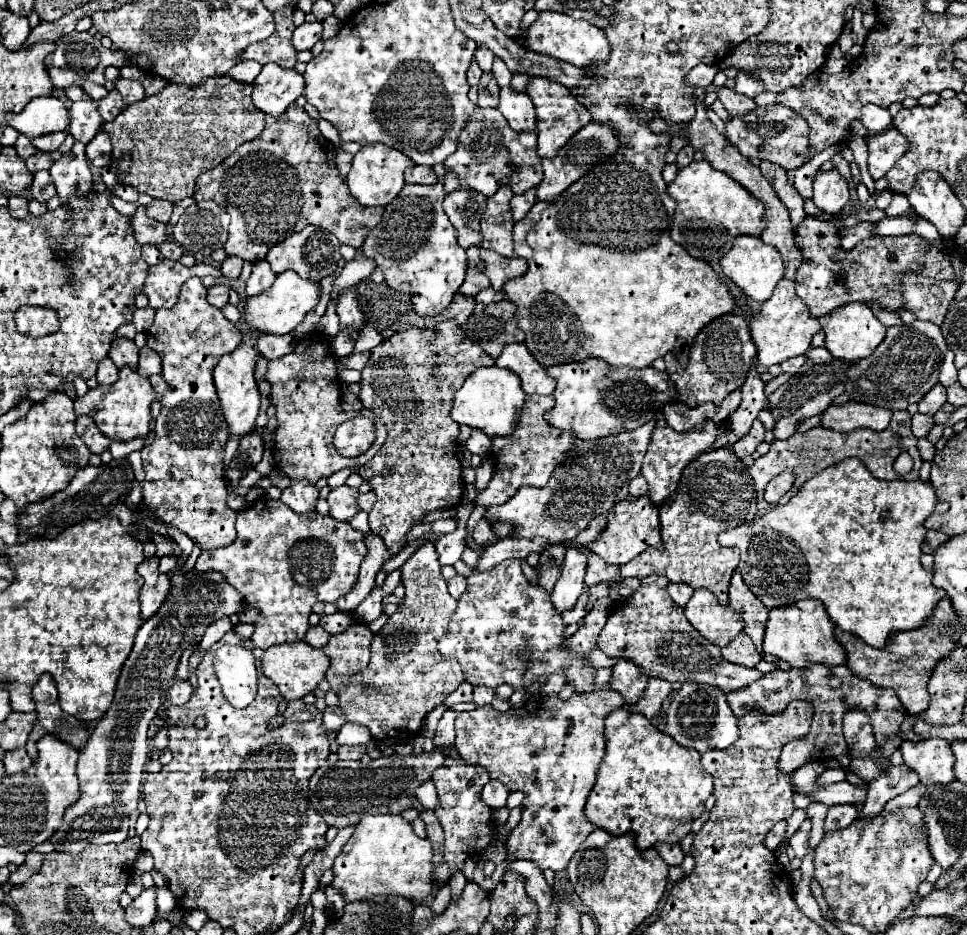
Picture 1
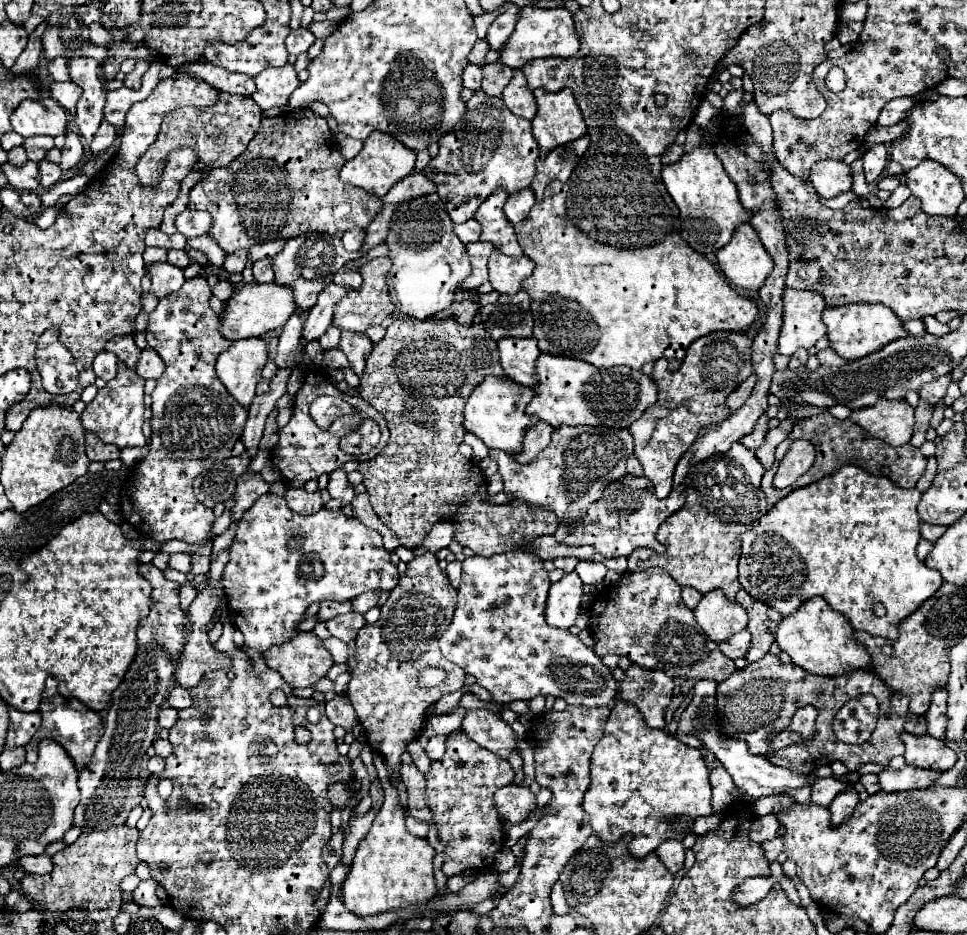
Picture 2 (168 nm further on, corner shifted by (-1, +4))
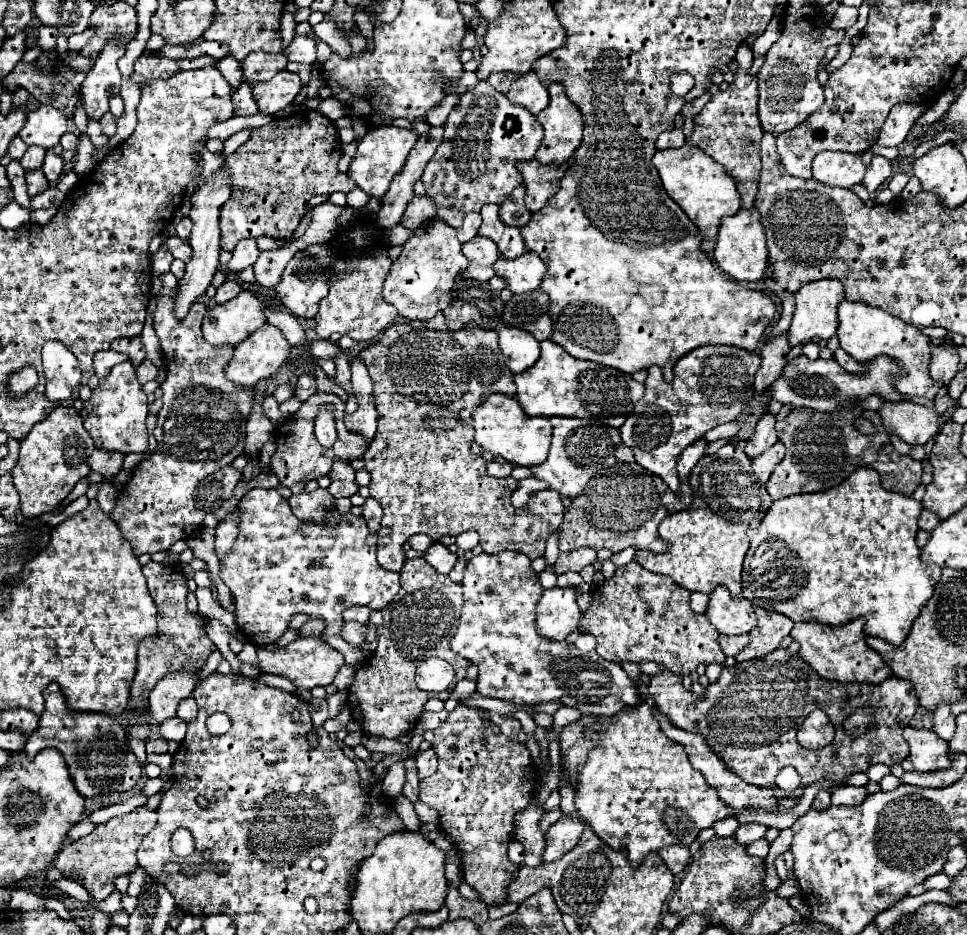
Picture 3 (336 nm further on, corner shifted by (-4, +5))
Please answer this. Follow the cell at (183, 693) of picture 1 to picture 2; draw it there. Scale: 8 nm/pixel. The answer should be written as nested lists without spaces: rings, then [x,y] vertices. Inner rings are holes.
[[[175,686],[171,692],[169,692],[169,698],[167,698],[169,706],[177,708],[177,710],[183,710],[183,708],[189,708],[191,706],[191,696],[185,688],[179,688]]]

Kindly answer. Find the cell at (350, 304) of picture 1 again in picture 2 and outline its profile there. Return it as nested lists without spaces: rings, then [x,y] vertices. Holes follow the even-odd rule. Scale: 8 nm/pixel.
[[[341,332],[341,342],[339,348],[347,354],[349,358],[349,368],[361,378],[363,368],[365,368],[365,360],[369,356],[369,352],[373,350],[371,340],[365,334],[357,334],[357,332]]]

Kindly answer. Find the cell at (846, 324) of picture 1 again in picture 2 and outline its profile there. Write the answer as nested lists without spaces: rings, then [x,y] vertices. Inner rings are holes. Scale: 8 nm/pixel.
[[[843,304],[835,308],[825,308],[823,322],[827,326],[831,348],[845,360],[859,360],[863,356],[869,356],[869,352],[881,350],[891,340],[909,336],[899,316],[895,316],[895,312],[891,312],[883,304]]]

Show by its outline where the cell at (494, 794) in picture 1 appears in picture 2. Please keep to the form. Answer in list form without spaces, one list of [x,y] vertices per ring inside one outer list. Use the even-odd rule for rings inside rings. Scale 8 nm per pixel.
[[[517,784],[499,788],[499,792],[495,794],[495,804],[501,818],[513,826],[521,824],[537,808],[537,802],[531,790]]]

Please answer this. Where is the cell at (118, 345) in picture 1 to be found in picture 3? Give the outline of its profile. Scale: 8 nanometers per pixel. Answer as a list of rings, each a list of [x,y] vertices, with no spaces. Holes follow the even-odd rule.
[[[140,337],[116,339],[116,341],[112,343],[112,349],[114,349],[114,351],[120,351],[120,353],[126,353],[126,355],[130,357],[130,363],[132,363],[134,367],[138,367],[138,365],[144,361],[144,357],[146,357],[144,345],[142,345]]]

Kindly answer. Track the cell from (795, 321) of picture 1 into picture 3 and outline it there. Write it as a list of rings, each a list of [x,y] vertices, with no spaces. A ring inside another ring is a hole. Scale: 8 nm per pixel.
[[[820,279],[820,281],[810,281],[802,285],[796,291],[796,311],[792,317],[792,325],[788,329],[790,347],[810,343],[814,341],[814,337],[818,337],[820,341],[828,341],[836,333],[836,327],[838,327],[836,309],[842,299],[844,299],[844,287],[836,279]]]

